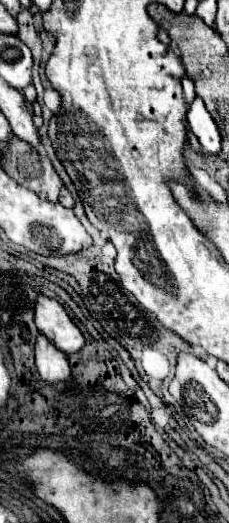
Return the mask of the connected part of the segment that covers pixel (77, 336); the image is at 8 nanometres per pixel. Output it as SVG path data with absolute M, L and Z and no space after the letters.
M38 295L34 303L34 321L38 331L50 337L66 355L80 351L86 343L82 331L72 323L68 313L56 299Z

